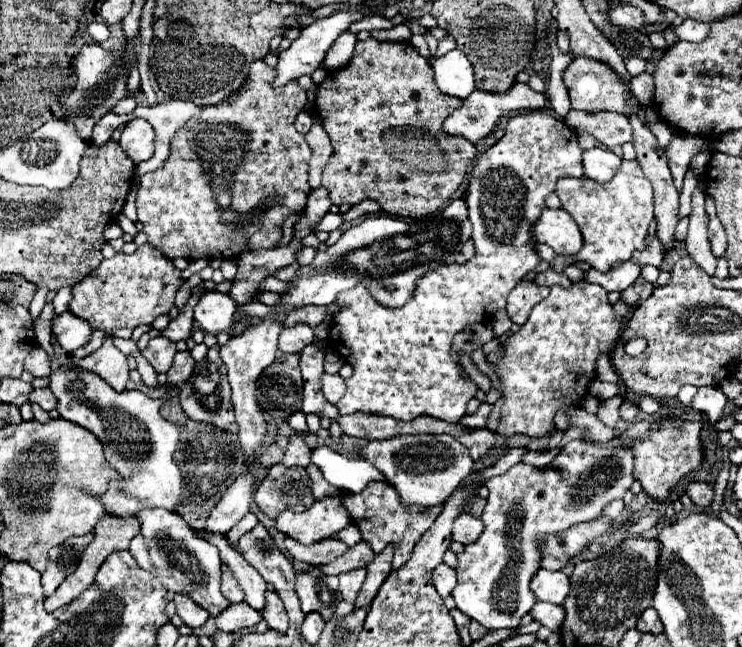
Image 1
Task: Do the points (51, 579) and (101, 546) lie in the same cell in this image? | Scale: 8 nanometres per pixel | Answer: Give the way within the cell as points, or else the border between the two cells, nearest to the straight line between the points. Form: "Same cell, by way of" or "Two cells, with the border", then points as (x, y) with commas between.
Two cells, with the border (46, 597), (51, 596), (63, 583), (63, 580), (77, 569), (85, 548), (94, 540), (94, 531)

